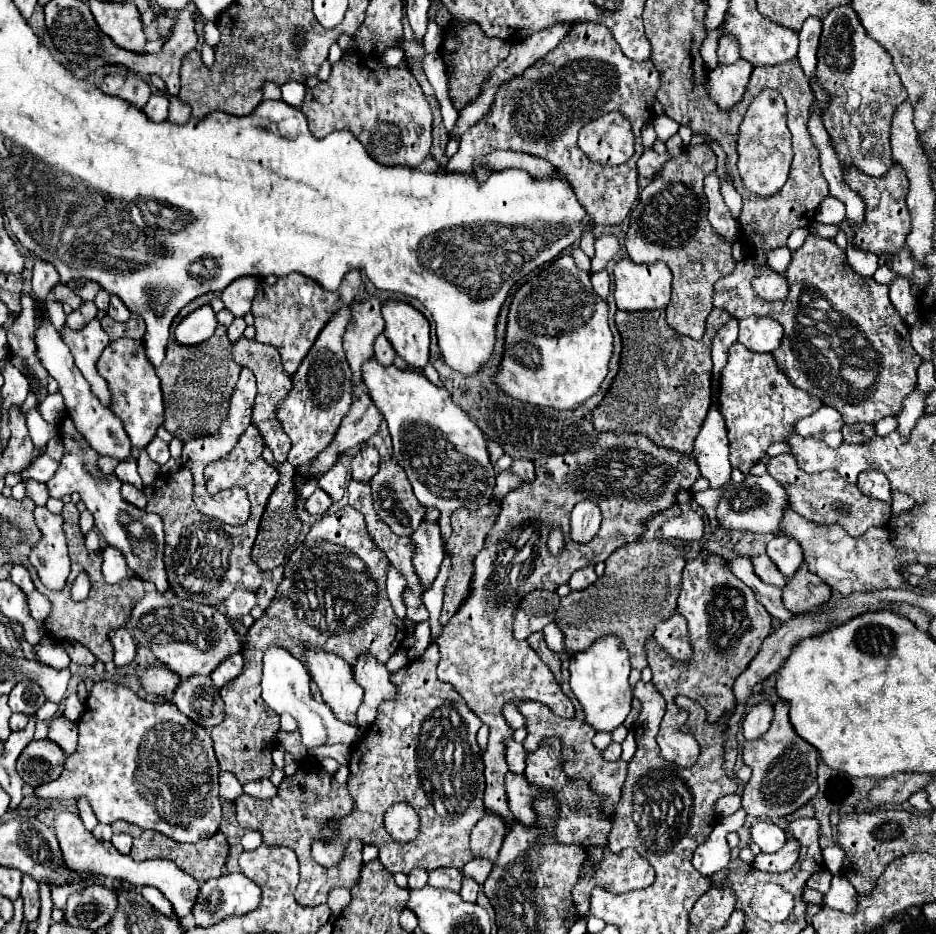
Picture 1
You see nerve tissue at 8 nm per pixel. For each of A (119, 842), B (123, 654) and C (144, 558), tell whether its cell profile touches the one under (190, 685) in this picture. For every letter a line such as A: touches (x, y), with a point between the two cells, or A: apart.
A: apart
B: apart
C: apart

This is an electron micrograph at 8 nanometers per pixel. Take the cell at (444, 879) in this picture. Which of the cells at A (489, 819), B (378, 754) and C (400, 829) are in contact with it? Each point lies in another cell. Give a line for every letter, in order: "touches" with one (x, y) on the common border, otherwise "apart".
A: apart
B: touches (445, 867)
C: apart

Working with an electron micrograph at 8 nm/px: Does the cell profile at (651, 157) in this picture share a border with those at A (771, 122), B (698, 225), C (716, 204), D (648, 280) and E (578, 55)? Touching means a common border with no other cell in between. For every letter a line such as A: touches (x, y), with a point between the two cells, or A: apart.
A: apart
B: touches (661, 171)
C: apart
D: apart
E: touches (637, 161)

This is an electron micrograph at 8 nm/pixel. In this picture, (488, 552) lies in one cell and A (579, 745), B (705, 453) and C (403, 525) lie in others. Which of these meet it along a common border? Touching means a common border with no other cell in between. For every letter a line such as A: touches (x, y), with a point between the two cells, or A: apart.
A: touches (547, 706)
B: touches (696, 463)
C: apart

